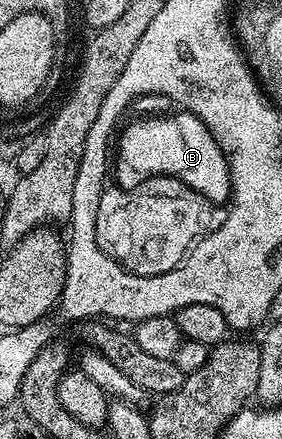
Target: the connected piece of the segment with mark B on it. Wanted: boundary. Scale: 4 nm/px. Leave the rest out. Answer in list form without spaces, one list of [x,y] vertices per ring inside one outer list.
[[[178,111],[176,115],[146,119],[128,126],[116,151],[114,181],[124,190],[132,190],[155,176],[180,179],[200,195],[225,204],[230,198],[230,167],[211,131],[193,113]]]

